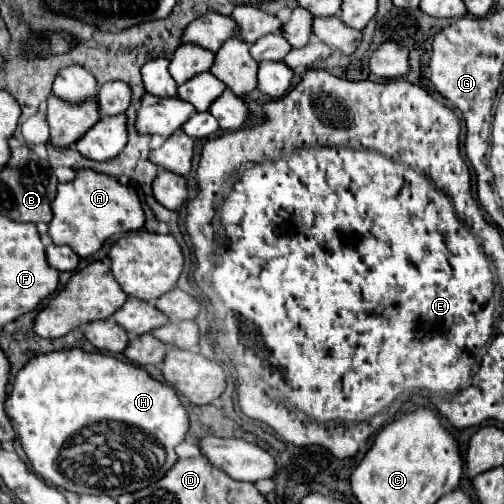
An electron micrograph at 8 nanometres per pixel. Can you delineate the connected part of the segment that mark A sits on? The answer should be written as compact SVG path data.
M92 169L78 171L74 181L58 187L52 211L54 219L48 229L52 241L56 245L70 245L80 257L94 255L112 235L140 231L146 221L140 197L132 185L122 185L116 177L102 175Z

